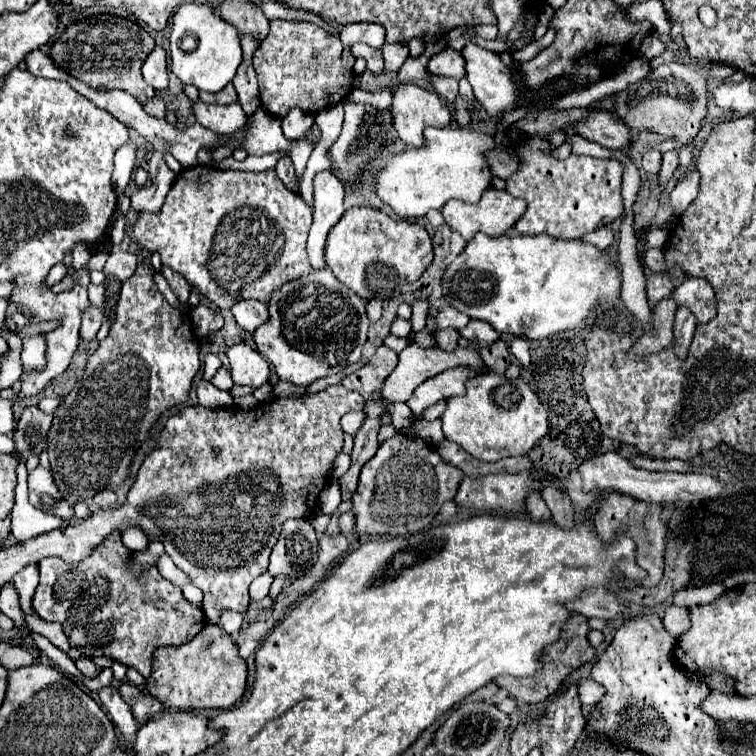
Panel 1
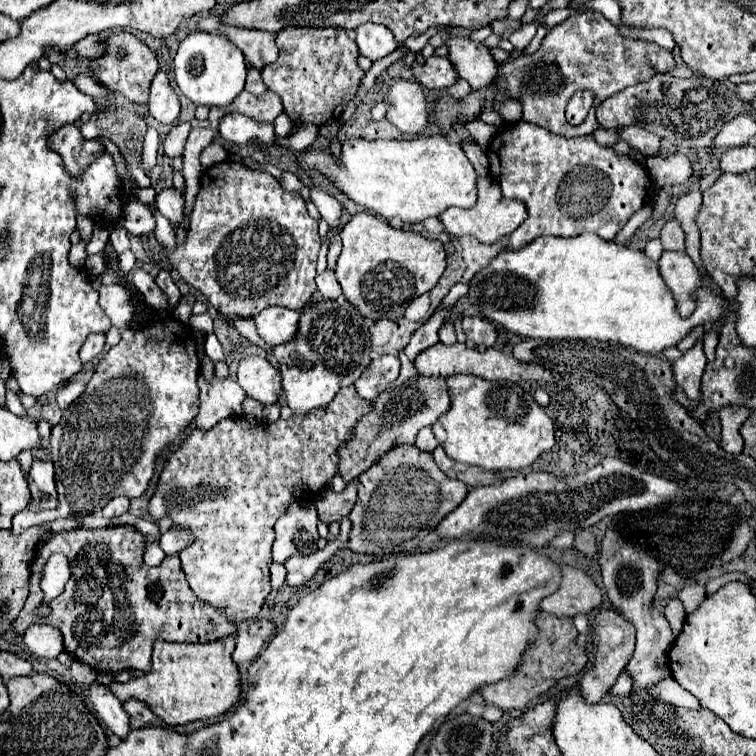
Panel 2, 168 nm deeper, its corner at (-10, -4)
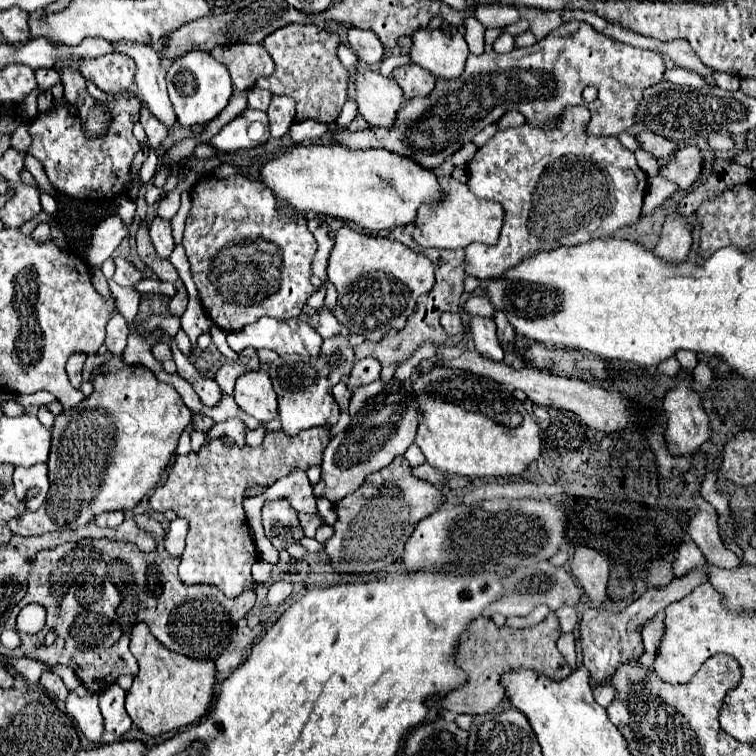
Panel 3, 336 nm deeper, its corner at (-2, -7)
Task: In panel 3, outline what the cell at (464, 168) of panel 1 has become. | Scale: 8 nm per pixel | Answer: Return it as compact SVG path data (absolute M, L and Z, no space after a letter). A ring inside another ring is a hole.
M319 143L307 147L293 147L291 151L277 155L275 159L259 167L261 183L273 191L277 205L281 209L293 209L299 217L305 217L309 211L341 221L351 221L367 233L377 233L383 229L407 225L415 221L415 211L421 203L433 203L441 199L437 175L415 165L411 159L403 159L385 149L365 149L365 151L347 151L337 143Z

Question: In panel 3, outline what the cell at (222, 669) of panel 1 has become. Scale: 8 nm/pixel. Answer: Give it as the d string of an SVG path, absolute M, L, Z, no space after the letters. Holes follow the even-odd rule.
M137 623L131 631L131 653L139 663L139 673L133 687L127 691L125 709L143 733L161 735L171 729L181 729L207 713L215 683L215 663L177 655L163 647L145 623Z

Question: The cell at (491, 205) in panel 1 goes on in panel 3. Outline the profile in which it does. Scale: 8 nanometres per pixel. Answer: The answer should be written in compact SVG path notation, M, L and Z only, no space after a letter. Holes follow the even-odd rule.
M439 177L443 199L439 203L423 203L417 209L413 241L421 247L461 249L471 243L495 245L503 227L503 207L495 201L483 201L469 191L469 187L453 177Z

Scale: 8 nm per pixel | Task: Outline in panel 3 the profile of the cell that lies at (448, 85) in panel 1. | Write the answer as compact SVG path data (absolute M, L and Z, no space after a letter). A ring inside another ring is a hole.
M473 143L463 145L459 151L455 151L455 153L453 153L453 157L451 157L453 165L455 165L455 167L465 167L465 165L467 165L467 163L473 159L475 151L477 151L477 147L475 147Z

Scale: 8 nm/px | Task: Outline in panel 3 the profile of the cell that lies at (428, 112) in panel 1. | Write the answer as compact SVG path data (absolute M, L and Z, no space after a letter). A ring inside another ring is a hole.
M363 69L363 71L355 71L353 81L355 81L355 101L357 101L359 115L369 125L375 125L375 127L391 127L391 123L395 121L397 111L405 105L403 91L395 83L395 79L383 77L377 71L371 71L371 69Z

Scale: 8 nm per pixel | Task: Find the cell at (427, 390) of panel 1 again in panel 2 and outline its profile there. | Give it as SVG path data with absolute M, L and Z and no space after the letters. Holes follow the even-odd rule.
M403 350L399 352L399 360L401 360L399 378L389 386L389 390L379 394L379 398L373 402L375 410L363 416L363 420L359 420L355 428L355 438L343 446L343 452L339 452L341 454L339 474L345 478L345 482L351 482L355 476L365 472L371 464L375 464L385 452L389 452L397 444L405 442L413 444L415 434L423 426L435 424L435 420L449 410L451 396L447 382L443 378L421 378Z

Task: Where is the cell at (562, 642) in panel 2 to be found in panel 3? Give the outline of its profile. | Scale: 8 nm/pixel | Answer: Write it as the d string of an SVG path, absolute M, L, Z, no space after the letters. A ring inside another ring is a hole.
M549 613L541 623L529 629L511 629L511 627L497 627L491 619L477 617L469 629L461 635L459 649L455 655L455 663L459 669L467 673L467 683L449 691L445 697L439 699L439 705L451 713L469 713L469 715L483 715L499 709L503 701L503 687L499 683L501 675L507 671L517 671L521 667L533 669L543 673L549 679L561 681L571 675L571 667L567 665L565 657L559 653L555 641L561 635L559 621L555 613Z

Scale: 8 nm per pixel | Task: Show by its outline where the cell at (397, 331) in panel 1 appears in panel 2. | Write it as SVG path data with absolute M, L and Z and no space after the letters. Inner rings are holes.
M445 308L445 310L441 310L441 312L435 312L425 324L421 324L421 326L415 330L415 334L411 336L411 340L409 340L407 348L405 348L405 352L407 352L407 356L409 356L411 360L413 360L421 350L425 350L425 348L429 348L429 346L433 346L433 344L439 342L437 332L439 332L441 324L449 318L449 314L451 314L451 308Z

